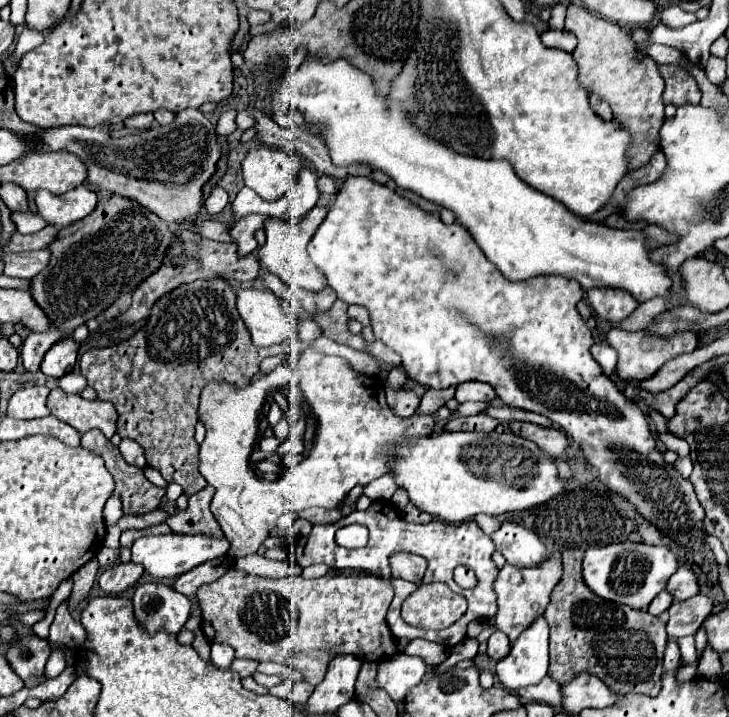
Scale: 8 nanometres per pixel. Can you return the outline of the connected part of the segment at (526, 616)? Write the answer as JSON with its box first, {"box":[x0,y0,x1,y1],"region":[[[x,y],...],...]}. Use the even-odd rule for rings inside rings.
{"box":[495,551,561,641],"region":[[[553,551],[549,553],[549,559],[545,559],[543,563],[535,565],[535,567],[513,567],[513,565],[505,565],[503,569],[499,569],[499,575],[495,579],[495,591],[497,591],[497,603],[499,603],[499,611],[495,615],[495,625],[499,631],[507,633],[507,637],[511,641],[517,639],[517,635],[521,631],[525,631],[525,627],[529,627],[529,623],[541,615],[545,611],[545,607],[549,605],[549,595],[553,591],[553,587],[557,585],[557,581],[561,579],[561,553]],[[511,571],[519,571],[521,581],[519,583],[511,583]]]}

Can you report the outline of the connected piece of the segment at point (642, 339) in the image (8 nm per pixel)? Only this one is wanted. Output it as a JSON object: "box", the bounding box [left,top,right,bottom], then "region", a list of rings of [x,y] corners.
{"box":[607,327,697,381],"region":[[[611,327],[607,331],[607,341],[609,345],[619,353],[619,363],[617,363],[617,375],[625,381],[641,381],[653,377],[663,363],[669,359],[681,355],[681,353],[691,353],[697,347],[697,333],[693,331],[677,331],[669,337],[661,337],[649,331],[623,331],[619,327]]]}

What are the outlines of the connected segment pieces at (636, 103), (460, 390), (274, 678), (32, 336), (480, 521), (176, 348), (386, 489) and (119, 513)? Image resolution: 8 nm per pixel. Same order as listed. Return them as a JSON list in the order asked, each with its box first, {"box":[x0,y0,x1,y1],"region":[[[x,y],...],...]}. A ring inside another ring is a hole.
[{"box":[565,5,665,169],"region":[[[569,5],[565,31],[577,37],[577,49],[573,53],[579,65],[579,81],[589,91],[599,95],[613,109],[613,119],[629,129],[631,145],[627,149],[627,161],[631,169],[643,167],[659,151],[659,129],[665,121],[663,115],[663,77],[651,57],[635,61],[635,41],[629,37],[631,27],[621,27],[607,19],[589,13],[585,7]]]},{"box":[455,381,495,403],"region":[[[467,381],[463,385],[457,387],[457,393],[455,393],[455,399],[459,403],[463,401],[491,401],[495,399],[495,391],[489,383],[479,383],[479,381]]]},{"box":[253,673,285,687],"region":[[[253,673],[253,679],[259,683],[259,685],[263,685],[263,687],[275,687],[277,683],[281,683],[285,677],[283,675],[263,675],[263,673]]]},{"box":[21,193,177,371],"region":[[[115,193],[105,195],[105,199],[97,203],[91,215],[79,219],[73,225],[59,229],[55,241],[49,245],[49,251],[51,251],[49,265],[41,273],[37,273],[29,283],[29,293],[47,315],[51,329],[47,333],[29,333],[29,337],[23,341],[21,357],[23,357],[25,371],[39,371],[43,355],[57,341],[61,341],[63,337],[69,337],[85,321],[99,317],[119,295],[135,291],[143,279],[153,275],[161,267],[163,257],[175,237],[177,237],[177,229],[171,229],[163,219],[159,219],[155,213],[151,213],[137,201],[115,195]]]},{"box":[475,515,501,535],"region":[[[477,515],[475,517],[475,521],[477,521],[477,525],[487,533],[487,535],[491,535],[497,527],[501,527],[501,523],[499,523],[499,519],[497,517],[491,517],[491,515]]]},{"box":[79,277,291,497],"region":[[[215,277],[209,281],[193,281],[187,285],[179,285],[171,293],[159,297],[151,309],[151,317],[147,319],[145,327],[139,329],[127,341],[105,349],[89,349],[83,353],[79,367],[81,375],[87,379],[87,385],[95,389],[97,399],[109,401],[115,405],[119,419],[117,419],[117,433],[125,439],[137,441],[145,449],[147,465],[157,469],[169,483],[179,483],[187,497],[201,491],[207,481],[199,473],[199,445],[193,439],[195,425],[197,425],[197,407],[201,389],[213,381],[223,379],[233,385],[247,385],[253,375],[259,371],[259,365],[269,355],[287,353],[291,343],[279,343],[273,347],[255,347],[245,327],[239,311],[237,311],[237,293],[229,281]]]},{"box":[363,475,397,501],"region":[[[383,475],[379,479],[375,479],[373,483],[369,483],[369,487],[363,489],[363,495],[369,497],[371,501],[377,499],[391,499],[391,495],[397,491],[397,485],[393,483],[393,475]]]},{"box":[103,496,123,527],"region":[[[111,496],[109,501],[105,503],[105,509],[103,509],[103,517],[105,517],[105,523],[107,527],[115,525],[121,517],[123,517],[123,509],[121,509],[121,501],[116,496]]]}]

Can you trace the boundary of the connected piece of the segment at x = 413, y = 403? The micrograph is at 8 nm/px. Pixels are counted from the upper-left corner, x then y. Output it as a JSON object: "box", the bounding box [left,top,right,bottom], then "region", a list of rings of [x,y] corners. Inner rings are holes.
{"box":[387,389,419,417],"region":[[[387,389],[387,403],[399,417],[409,417],[419,407],[419,397],[411,389]]]}

